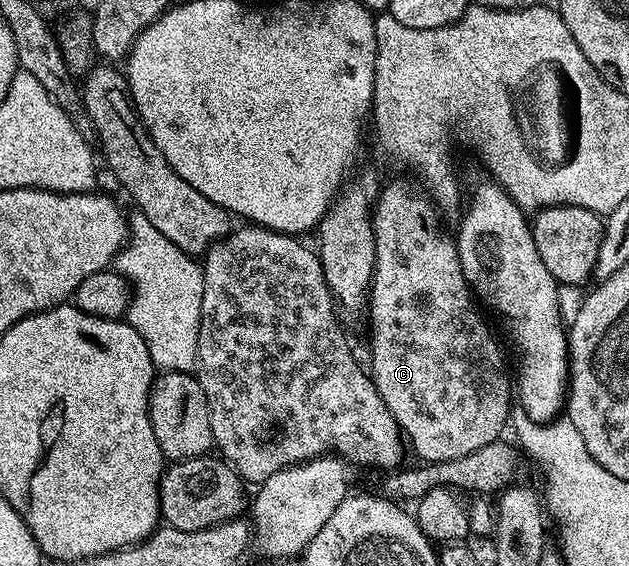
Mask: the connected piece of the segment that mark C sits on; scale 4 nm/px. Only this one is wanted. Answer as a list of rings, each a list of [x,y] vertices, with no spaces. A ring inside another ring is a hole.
[[[394,179],[390,184],[383,186],[378,193],[378,201],[374,204],[374,240],[376,241],[376,257],[374,258],[374,277],[370,280],[370,289],[368,292],[368,312],[370,311],[370,367],[368,363],[368,374],[371,379],[374,380],[376,389],[380,393],[380,397],[384,401],[384,405],[388,405],[388,413],[392,413],[392,417],[396,421],[396,425],[402,430],[405,442],[408,444],[409,450],[410,447],[419,455],[419,460],[422,463],[447,463],[453,459],[459,459],[460,457],[468,457],[468,453],[476,453],[476,449],[484,449],[484,445],[489,443],[499,442],[502,430],[506,427],[506,418],[510,415],[510,399],[512,403],[512,375],[506,372],[506,359],[502,356],[502,347],[498,344],[498,339],[496,336],[490,332],[490,327],[486,324],[486,319],[482,316],[483,308],[479,306],[476,302],[476,296],[473,291],[470,290],[468,281],[464,277],[464,269],[460,265],[460,257],[458,256],[458,244],[456,242],[455,236],[450,235],[448,232],[442,228],[442,219],[443,216],[440,214],[439,208],[436,206],[433,198],[425,190],[422,191],[414,183],[409,183],[406,179]]]

